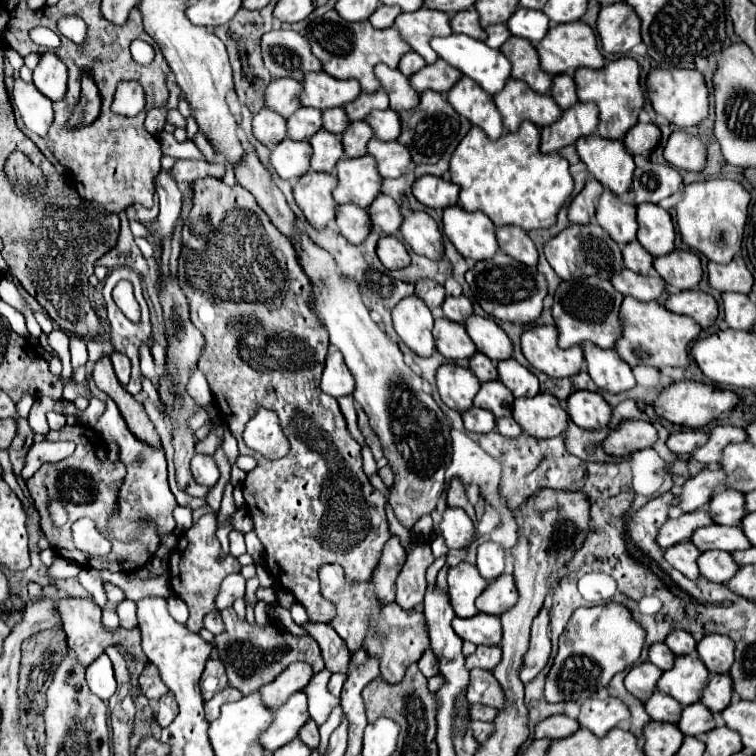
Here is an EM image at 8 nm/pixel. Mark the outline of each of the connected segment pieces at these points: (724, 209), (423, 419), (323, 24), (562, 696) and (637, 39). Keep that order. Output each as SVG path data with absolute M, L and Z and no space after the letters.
M707 179L685 185L683 197L675 207L681 241L691 251L703 253L713 263L729 263L741 249L749 199L751 197L741 187L741 183L729 179Z
M299 233L297 239L293 241L293 245L295 245L295 251L297 251L297 257L299 257L303 271L307 273L309 281L313 281L313 291L315 291L313 293L313 307L315 307L321 323L329 331L331 343L343 353L345 363L355 377L353 397L367 411L369 425L377 433L381 447L383 447L383 453L385 453L389 467L393 471L395 479L393 479L389 493L387 493L387 503L393 509L399 523L405 529L411 529L419 517L435 511L435 505L437 505L441 491L445 487L445 469L451 463L451 435L449 435L449 427L445 425L445 415L439 409L439 405L435 403L435 399L431 395L423 393L421 377L405 365L403 353L399 351L399 347L385 337L385 331L379 329L377 323L373 323L373 319L369 317L369 309L363 305L363 301L359 297L357 283L353 279L341 281L335 273L333 257L327 251L323 251L321 247L317 247L307 237L307 233Z
M327 11L321 17L315 17L307 25L305 33L307 43L311 45L313 55L321 61L323 71L335 79L357 79L365 93L373 93L379 89L379 81L373 75L373 67L377 63L385 63L391 69L397 67L399 59L411 51L411 47L399 37L395 27L389 29L373 29L369 21L349 23L337 15L337 11Z
M605 603L577 609L559 637L559 649L545 683L545 699L549 703L581 703L593 697L599 687L609 685L615 673L629 669L639 659L643 643L645 631L633 621L627 607L619 603Z
M625 1L605 5L599 11L597 33L607 53L627 53L641 43L641 21Z

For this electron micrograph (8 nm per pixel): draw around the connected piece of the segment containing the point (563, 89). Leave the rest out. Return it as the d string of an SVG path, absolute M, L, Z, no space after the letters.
M561 73L553 77L553 85L551 85L551 97L555 99L555 103L565 111L569 109L573 103L577 103L577 91L575 91L575 81L573 77Z

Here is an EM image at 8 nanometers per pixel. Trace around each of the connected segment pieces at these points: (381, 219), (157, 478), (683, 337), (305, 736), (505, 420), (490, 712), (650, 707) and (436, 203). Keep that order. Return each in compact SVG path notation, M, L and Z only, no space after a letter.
M379 195L371 205L369 205L369 219L373 227L379 227L383 233L393 235L397 233L401 225L401 211L399 205L389 197L389 195Z
M113 399L106 400L106 409L103 415L99 417L95 431L105 439L105 443L117 443L119 445L119 461L127 469L127 475L123 477L123 483L119 487L119 501L117 501L119 513L111 519L111 525L109 525L113 535L117 539L125 539L125 541L133 539L133 527L141 519L151 519L157 525L161 537L165 533L169 533L175 527L173 509L177 507L177 501L175 501L175 497L167 485L167 463L165 463L163 447L153 447L153 445L147 445L143 441L137 441L137 437L129 431L125 419L121 417Z
M625 297L621 303L619 319L623 325L623 335L615 343L615 351L621 355L625 363L635 365L651 365L651 367L687 367L689 365L689 345L701 333L701 327L683 315L675 315L667 311L657 301L641 303L633 297Z
M309 719L309 721L301 727L299 739L301 739L307 747L311 747L311 749L315 749L315 747L319 745L319 729L317 729L317 725L315 725L313 719Z
M499 417L495 421L495 431L501 433L501 435L505 435L505 437L517 437L517 435L523 433L523 429L515 423L513 417Z
M471 705L469 709L469 717L479 719L479 721L493 721L495 715L497 715L497 709L487 707L487 705Z
M655 691L649 701L645 701L645 711L653 721L677 723L681 715L681 703L677 703L671 695Z
M423 175L413 183L413 195L419 203L431 209L445 209L449 205L457 205L459 201L459 187L443 177Z

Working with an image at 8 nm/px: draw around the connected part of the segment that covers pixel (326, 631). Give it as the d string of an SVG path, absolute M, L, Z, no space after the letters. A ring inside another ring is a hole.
M305 623L301 625L321 647L323 659L325 659L325 669L329 673L343 673L349 675L349 661L351 661L351 653L345 647L345 641L333 631L331 625L327 623Z

